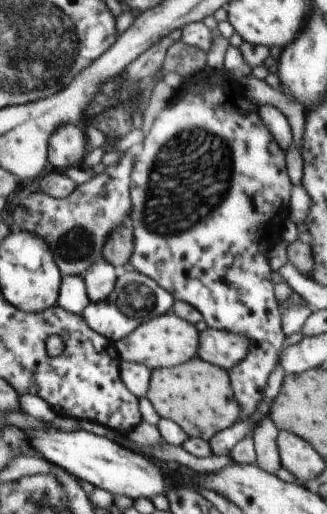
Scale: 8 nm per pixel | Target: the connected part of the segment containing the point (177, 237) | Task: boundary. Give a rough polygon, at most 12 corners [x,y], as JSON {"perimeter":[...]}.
{"perimeter":[[197,78],[130,172],[131,266],[243,334],[239,419],[286,334],[285,151]]}

